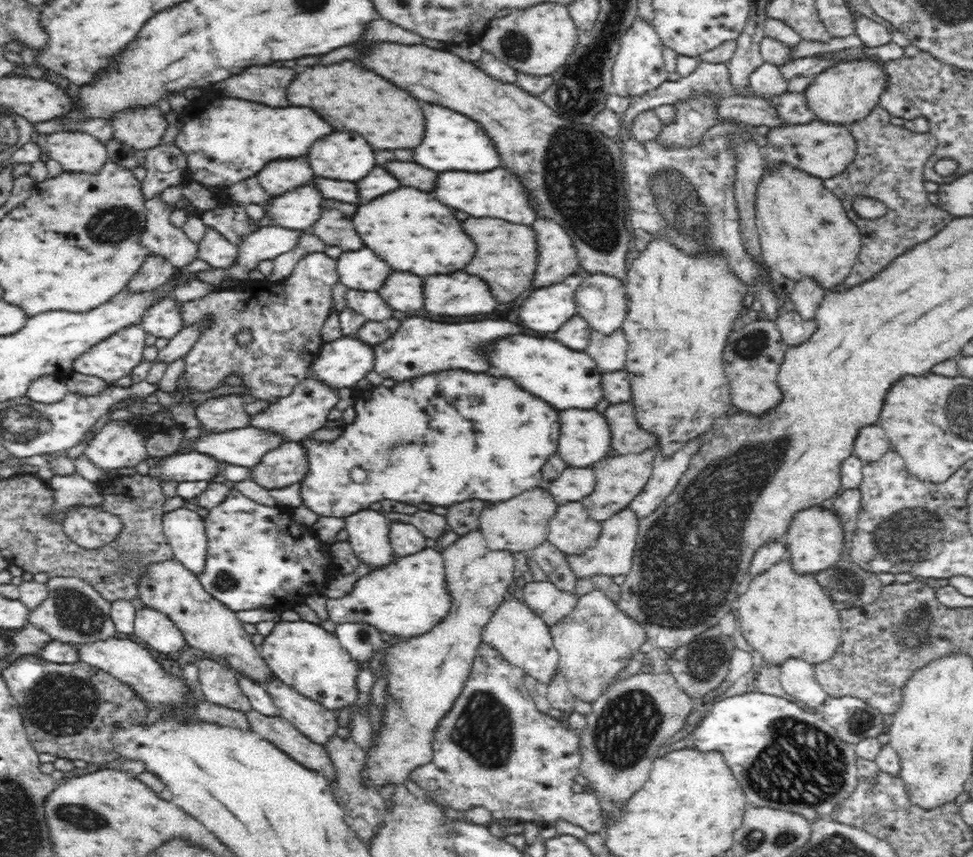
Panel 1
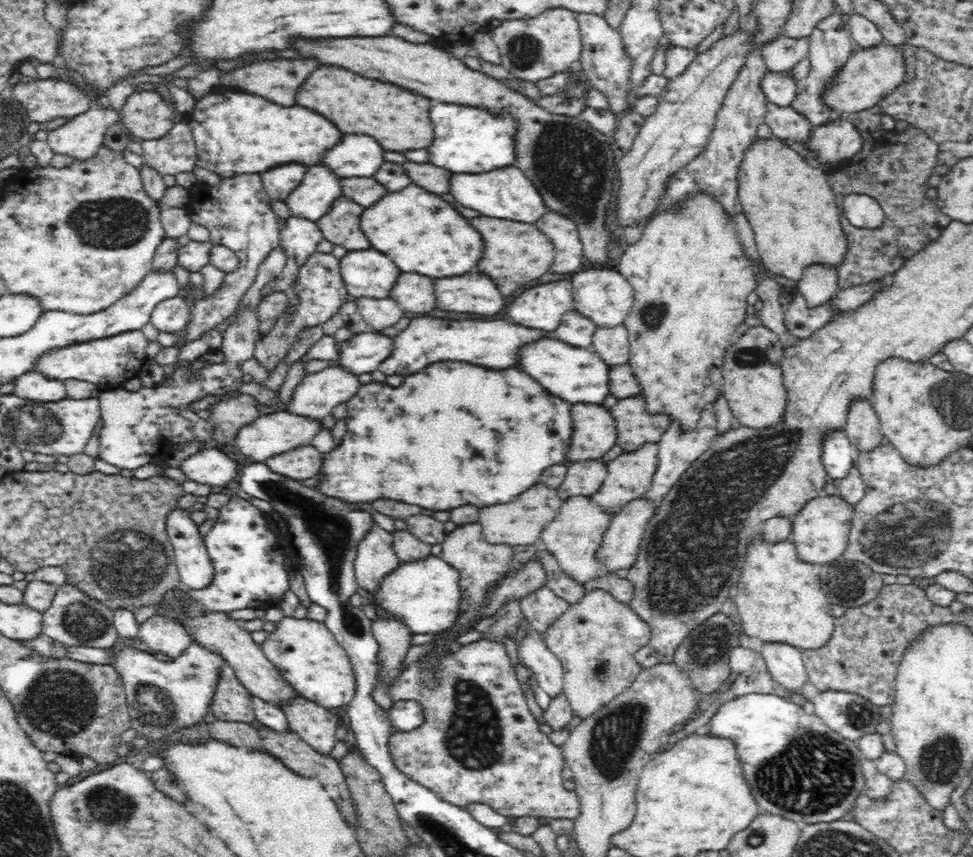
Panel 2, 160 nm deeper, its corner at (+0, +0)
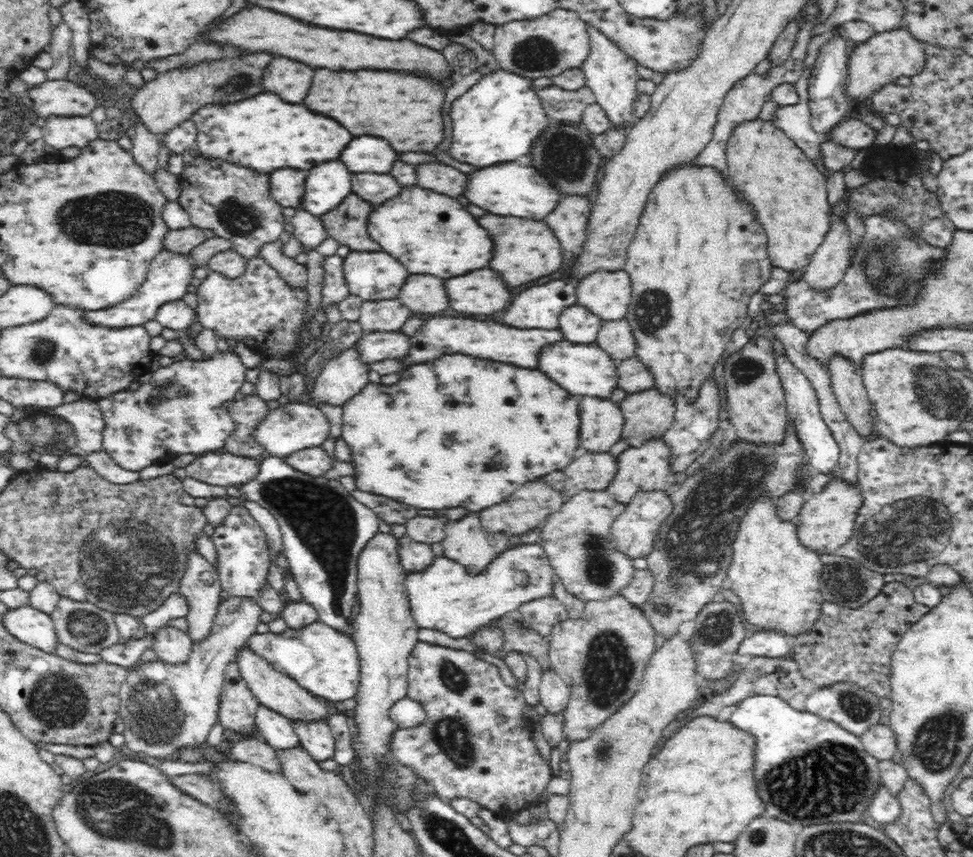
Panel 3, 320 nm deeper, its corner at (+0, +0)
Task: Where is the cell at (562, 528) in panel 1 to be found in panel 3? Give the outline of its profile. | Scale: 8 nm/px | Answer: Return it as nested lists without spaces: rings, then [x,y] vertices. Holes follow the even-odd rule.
[[[581,490],[561,504],[560,510],[550,514],[541,526],[539,545],[546,553],[555,576],[568,592],[581,601],[598,600],[618,594],[636,570],[632,560],[616,552],[610,540],[610,527],[622,514],[625,505],[605,490]]]

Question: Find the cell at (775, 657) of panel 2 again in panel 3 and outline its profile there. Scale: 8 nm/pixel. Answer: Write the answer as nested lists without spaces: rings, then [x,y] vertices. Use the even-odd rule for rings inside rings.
[[[760,631],[746,637],[740,644],[740,654],[762,658],[792,658],[793,637],[780,636],[774,632]]]

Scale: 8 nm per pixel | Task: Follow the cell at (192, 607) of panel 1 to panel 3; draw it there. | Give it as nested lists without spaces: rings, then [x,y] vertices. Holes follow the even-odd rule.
[[[246,644],[237,648],[235,663],[243,681],[259,700],[260,705],[267,706],[290,720],[311,721],[328,716],[328,705],[324,701],[318,700],[316,696],[302,688],[295,680],[278,672],[270,662],[252,650],[250,645]]]

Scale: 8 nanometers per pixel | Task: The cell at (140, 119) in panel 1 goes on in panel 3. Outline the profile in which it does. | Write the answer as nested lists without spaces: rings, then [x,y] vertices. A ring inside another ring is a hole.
[[[258,52],[254,56],[246,56],[240,60],[212,60],[212,62],[198,62],[194,66],[182,66],[167,72],[157,74],[156,78],[138,88],[135,94],[132,94],[132,108],[134,110],[133,117],[139,119],[138,124],[144,125],[146,131],[150,134],[163,136],[171,134],[173,128],[181,122],[190,119],[190,114],[197,111],[206,103],[228,103],[242,100],[242,98],[250,98],[254,94],[260,92],[260,76],[264,72],[264,68],[272,62],[272,54],[268,52]]]

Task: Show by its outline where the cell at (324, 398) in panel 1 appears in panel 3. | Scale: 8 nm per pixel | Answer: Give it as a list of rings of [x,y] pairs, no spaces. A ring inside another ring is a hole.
[[[355,348],[344,350],[332,357],[308,390],[308,405],[328,403],[342,407],[369,384],[372,367],[359,361]]]

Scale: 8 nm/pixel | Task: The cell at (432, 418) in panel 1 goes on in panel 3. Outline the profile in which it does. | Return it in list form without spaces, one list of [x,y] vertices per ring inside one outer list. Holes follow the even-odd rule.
[[[454,354],[406,368],[400,380],[392,385],[369,382],[343,404],[341,436],[352,453],[349,462],[354,468],[356,490],[386,496],[417,509],[437,511],[464,507],[478,512],[504,502],[520,486],[542,479],[554,470],[564,470],[572,462],[580,452],[576,406],[576,398],[570,398],[570,394],[554,386],[554,382],[538,370]],[[542,390],[548,392],[546,402],[552,402],[558,410],[550,408],[550,404],[520,402],[536,400],[536,394],[542,394]]]

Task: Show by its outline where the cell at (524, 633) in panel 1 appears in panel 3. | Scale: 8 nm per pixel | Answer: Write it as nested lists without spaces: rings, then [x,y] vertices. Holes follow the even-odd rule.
[[[550,666],[541,672],[539,696],[541,704],[548,713],[564,712],[569,699],[569,688],[562,677]]]

